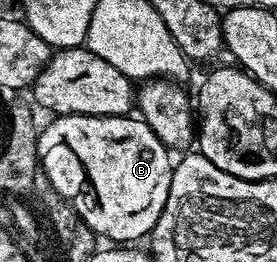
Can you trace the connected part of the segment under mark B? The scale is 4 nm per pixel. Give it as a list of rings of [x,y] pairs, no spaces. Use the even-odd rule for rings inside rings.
[[[62,114],[51,119],[52,123],[48,127],[41,129],[38,134],[38,152],[40,153],[40,164],[43,165],[50,161],[50,156],[54,153],[52,142],[65,142],[67,153],[73,154],[82,162],[85,169],[87,182],[84,186],[84,191],[75,203],[74,209],[80,215],[80,219],[88,225],[97,235],[109,238],[109,243],[112,244],[136,244],[139,238],[147,239],[151,235],[152,229],[158,224],[158,216],[162,216],[164,205],[166,204],[166,196],[170,192],[170,180],[172,179],[172,168],[174,165],[173,159],[168,159],[170,155],[169,147],[163,146],[158,140],[158,136],[154,136],[154,132],[136,116],[121,116],[119,118],[103,118],[97,114]]]

